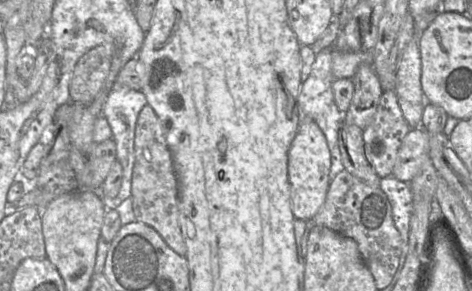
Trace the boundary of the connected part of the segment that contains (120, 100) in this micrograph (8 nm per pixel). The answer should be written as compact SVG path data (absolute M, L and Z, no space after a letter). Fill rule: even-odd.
M115 83L107 94L103 105L102 116L104 116L112 130L112 139L116 143L117 160L123 167L123 180L119 193L115 199L104 200L108 209L116 208L125 199L131 198L132 174L135 163L135 127L141 109L147 104L145 94L140 90L133 90L127 86Z

